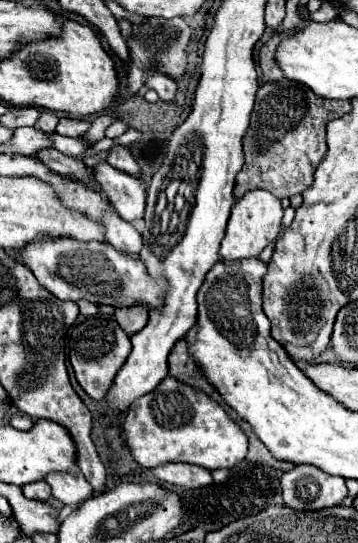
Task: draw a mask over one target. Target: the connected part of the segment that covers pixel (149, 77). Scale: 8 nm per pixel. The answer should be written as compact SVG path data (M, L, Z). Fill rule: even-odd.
M146 70L146 86L156 90L164 102L172 102L176 96L176 82L156 70Z

